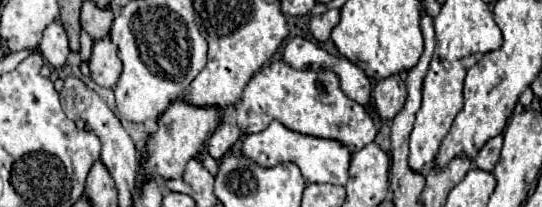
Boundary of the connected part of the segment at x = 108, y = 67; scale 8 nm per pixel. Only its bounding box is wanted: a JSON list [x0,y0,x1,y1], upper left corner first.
[88,36,122,88]

